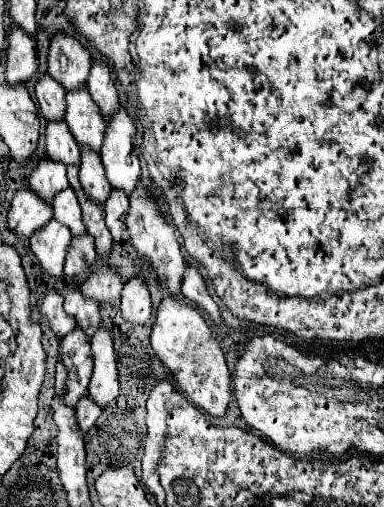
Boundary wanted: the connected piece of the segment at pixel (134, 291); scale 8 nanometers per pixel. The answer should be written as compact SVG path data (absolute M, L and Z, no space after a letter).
M132 275L120 295L120 309L122 319L132 325L144 325L150 319L152 305L150 305L150 293L146 287L146 279L142 275Z

